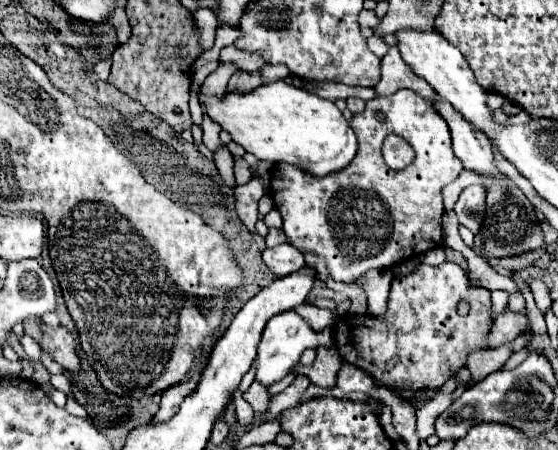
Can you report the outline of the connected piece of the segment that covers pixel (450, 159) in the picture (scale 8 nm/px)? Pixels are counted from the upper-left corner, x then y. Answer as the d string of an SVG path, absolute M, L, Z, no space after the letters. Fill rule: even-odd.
M399 90L391 96L375 98L365 104L361 114L355 114L349 122L357 136L357 154L341 172L331 176L315 178L299 166L279 162L271 170L271 192L277 204L277 210L283 216L283 232L289 236L291 244L299 250L311 250L327 260L327 268L337 282L353 282L371 268L391 268L403 258L419 256L431 248L443 244L441 216L445 212L441 190L457 180L463 170L461 160L453 154L451 136L447 122L433 110L433 106L411 90ZM387 134L397 134L405 138L413 150L415 160L407 168L395 172L391 170L381 156L381 144Z

